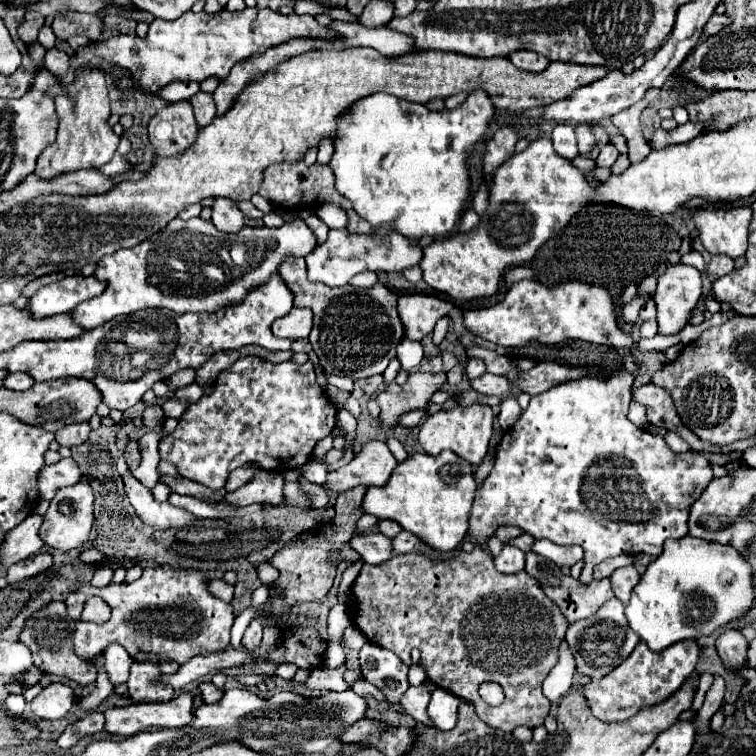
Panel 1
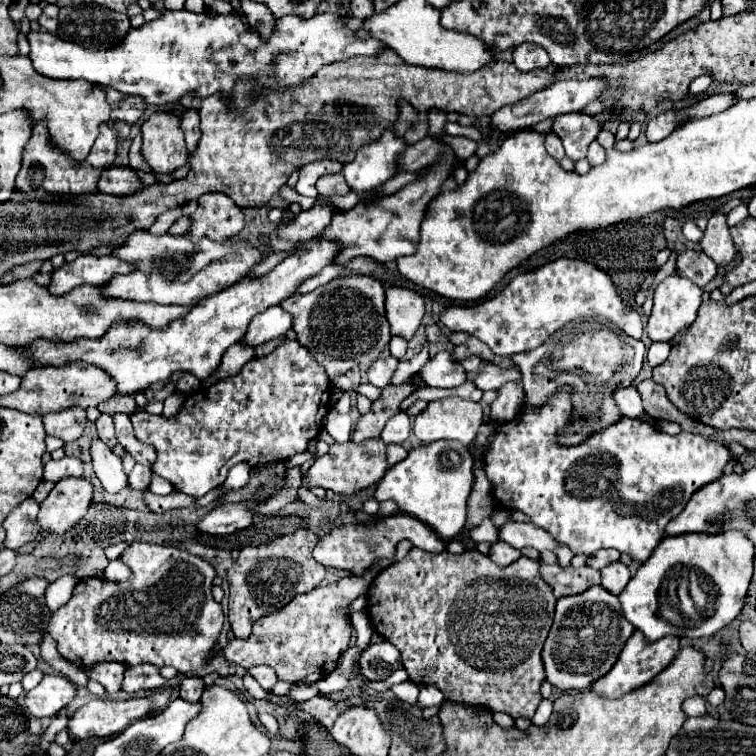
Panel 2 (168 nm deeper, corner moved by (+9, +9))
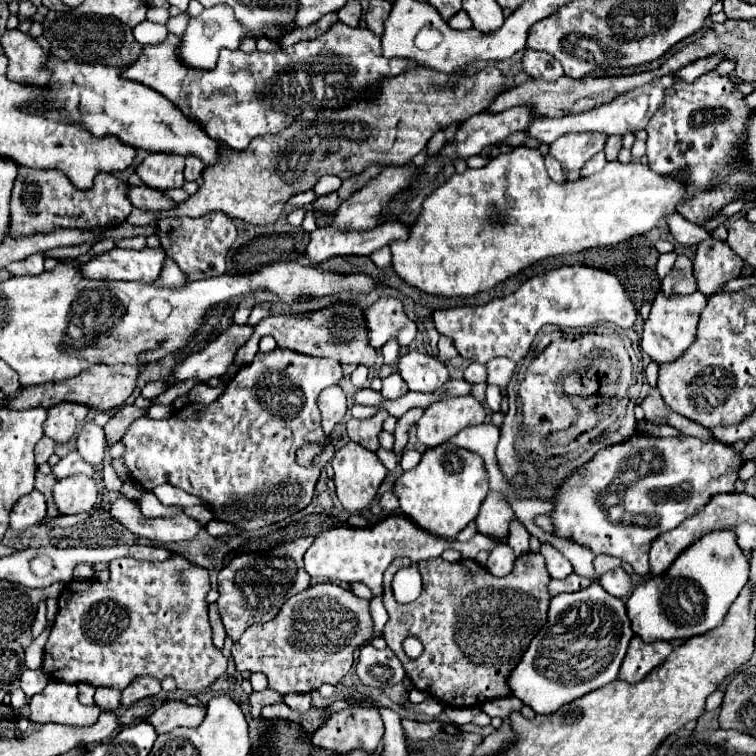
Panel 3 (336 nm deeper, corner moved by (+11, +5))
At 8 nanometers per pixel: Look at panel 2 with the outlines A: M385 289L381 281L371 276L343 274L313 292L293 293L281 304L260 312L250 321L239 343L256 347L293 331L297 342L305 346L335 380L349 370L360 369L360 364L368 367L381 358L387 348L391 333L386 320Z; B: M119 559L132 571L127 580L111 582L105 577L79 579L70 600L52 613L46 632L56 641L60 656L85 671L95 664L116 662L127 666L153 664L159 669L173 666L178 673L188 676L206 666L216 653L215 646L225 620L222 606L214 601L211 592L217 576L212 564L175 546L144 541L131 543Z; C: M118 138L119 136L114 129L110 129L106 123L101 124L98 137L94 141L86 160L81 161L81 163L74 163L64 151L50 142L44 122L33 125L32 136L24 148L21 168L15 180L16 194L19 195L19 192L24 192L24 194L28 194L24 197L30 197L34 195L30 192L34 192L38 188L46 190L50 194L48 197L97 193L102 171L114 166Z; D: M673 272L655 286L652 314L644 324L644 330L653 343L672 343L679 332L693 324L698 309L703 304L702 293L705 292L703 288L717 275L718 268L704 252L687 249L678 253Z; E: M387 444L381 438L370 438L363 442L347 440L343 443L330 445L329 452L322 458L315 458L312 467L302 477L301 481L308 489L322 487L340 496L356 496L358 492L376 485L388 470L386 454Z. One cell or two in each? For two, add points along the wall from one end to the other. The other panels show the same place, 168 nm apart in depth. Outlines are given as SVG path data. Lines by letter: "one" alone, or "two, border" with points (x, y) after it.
A: two, border (278, 305), (291, 316), (291, 330)
B: one
C: one
D: two, border (673, 274), (687, 277), (702, 289)
E: one

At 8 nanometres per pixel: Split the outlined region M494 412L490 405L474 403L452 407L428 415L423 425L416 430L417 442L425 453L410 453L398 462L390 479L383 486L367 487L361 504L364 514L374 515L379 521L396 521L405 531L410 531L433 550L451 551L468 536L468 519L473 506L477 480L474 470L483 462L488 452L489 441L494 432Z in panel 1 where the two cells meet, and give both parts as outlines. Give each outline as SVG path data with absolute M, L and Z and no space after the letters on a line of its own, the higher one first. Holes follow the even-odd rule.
M480 403L440 410L434 415L428 415L423 425L416 430L419 434L419 437L416 436L417 442L429 455L440 455L445 450L453 451L459 458L470 463L473 468L477 468L488 452L489 441L494 432L496 420L493 413L490 405Z
M445 450L436 456L427 452L410 453L403 461L398 462L385 485L367 487L361 510L364 514L374 515L380 522L396 521L402 529L419 537L433 550L451 551L468 536L468 519L477 484L474 470L470 463L459 458L453 451Z

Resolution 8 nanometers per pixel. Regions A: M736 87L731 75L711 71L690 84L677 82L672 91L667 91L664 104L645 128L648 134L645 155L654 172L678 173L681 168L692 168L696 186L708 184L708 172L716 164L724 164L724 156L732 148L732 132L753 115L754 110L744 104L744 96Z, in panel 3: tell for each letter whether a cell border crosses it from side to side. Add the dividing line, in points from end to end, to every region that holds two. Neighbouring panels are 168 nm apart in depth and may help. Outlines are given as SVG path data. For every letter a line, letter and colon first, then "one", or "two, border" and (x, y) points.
A: one

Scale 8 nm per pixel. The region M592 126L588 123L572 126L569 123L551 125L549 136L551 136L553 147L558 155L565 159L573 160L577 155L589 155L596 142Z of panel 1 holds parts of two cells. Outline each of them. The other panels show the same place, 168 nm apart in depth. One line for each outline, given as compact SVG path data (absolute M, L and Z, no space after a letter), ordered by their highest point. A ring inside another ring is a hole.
M559 123L551 125L550 129L553 129L553 132L549 131L549 136L558 155L569 160L579 155L574 126L569 123Z
M582 123L578 124L577 126L574 126L574 131L576 133L576 140L580 155L589 155L592 151L594 143L596 142L594 132L591 128L592 126L588 123Z

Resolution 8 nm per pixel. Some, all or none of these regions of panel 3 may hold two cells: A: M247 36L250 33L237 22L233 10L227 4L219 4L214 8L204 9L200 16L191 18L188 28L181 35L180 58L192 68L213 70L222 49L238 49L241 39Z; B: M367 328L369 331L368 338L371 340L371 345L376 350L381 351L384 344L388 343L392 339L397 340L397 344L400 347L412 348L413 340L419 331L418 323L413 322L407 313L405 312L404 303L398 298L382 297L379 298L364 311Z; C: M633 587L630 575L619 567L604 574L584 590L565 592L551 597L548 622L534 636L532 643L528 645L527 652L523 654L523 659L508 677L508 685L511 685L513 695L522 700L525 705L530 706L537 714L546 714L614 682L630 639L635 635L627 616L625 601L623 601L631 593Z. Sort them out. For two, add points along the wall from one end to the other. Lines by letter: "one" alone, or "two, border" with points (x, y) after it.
A: one
B: one
C: two, border (598, 580), (611, 595), (623, 599)

